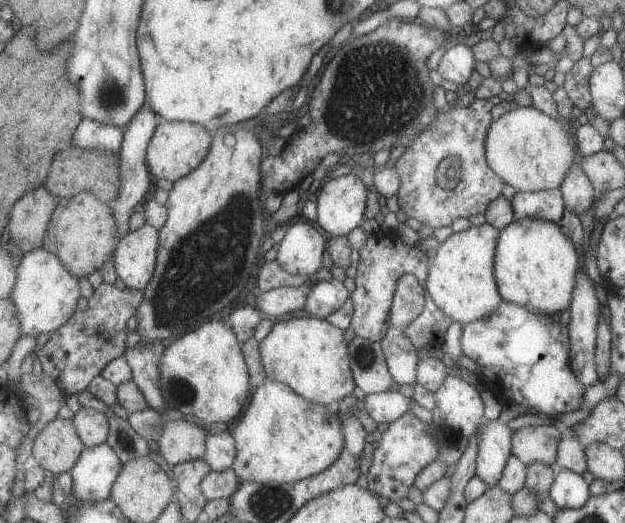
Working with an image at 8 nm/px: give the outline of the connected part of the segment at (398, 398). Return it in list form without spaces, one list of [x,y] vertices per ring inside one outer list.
[[[399,390],[366,394],[364,402],[365,410],[377,424],[397,421],[401,415],[411,412],[411,405],[415,404],[412,398],[406,397]]]

